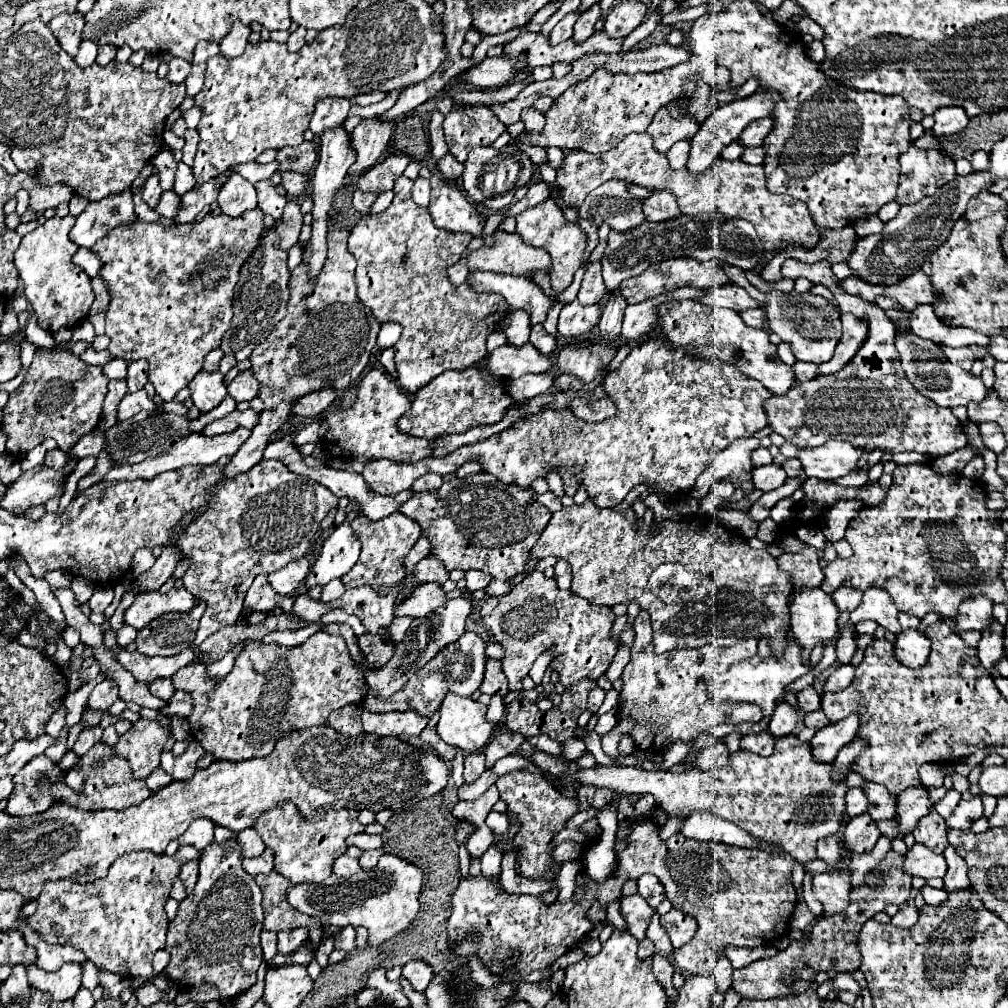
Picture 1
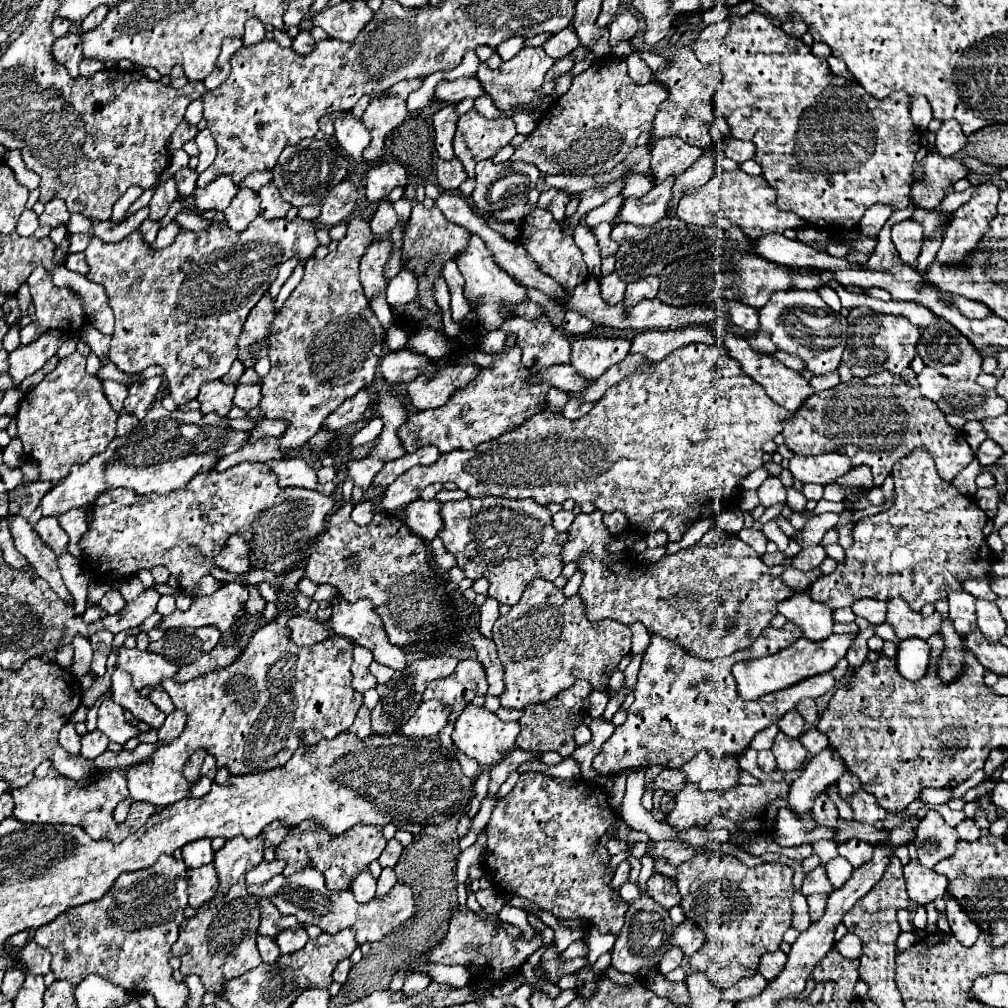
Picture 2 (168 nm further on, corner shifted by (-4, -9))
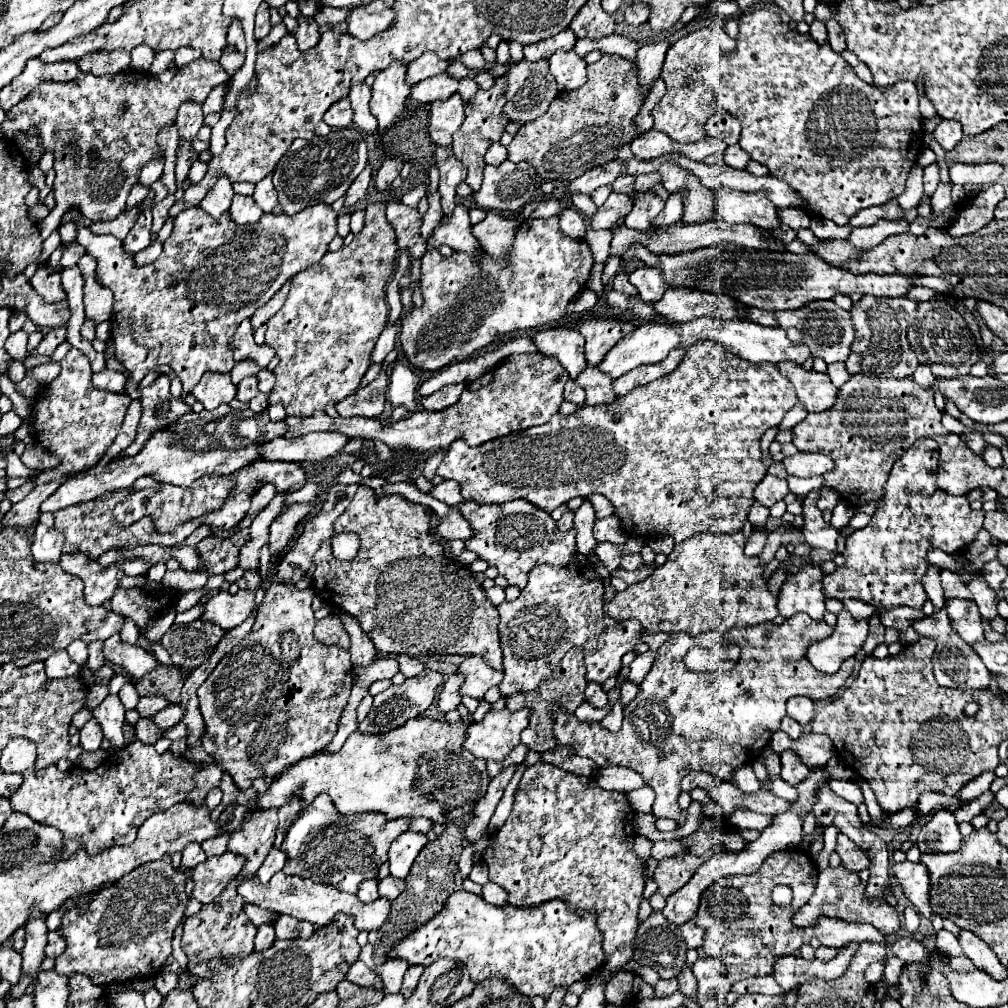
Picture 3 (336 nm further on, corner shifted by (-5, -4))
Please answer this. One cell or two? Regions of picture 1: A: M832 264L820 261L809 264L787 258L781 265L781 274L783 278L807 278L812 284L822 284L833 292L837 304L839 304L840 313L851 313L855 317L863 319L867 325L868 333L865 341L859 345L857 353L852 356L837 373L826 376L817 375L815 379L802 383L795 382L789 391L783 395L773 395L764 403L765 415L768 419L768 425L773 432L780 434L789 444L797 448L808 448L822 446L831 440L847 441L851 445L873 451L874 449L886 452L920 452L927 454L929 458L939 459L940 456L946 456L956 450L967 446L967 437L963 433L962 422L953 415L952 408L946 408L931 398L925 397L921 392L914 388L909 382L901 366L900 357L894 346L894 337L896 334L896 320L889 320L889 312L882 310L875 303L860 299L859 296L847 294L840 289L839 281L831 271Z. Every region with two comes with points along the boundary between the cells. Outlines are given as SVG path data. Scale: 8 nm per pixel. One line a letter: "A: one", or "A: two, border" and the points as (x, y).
A: one

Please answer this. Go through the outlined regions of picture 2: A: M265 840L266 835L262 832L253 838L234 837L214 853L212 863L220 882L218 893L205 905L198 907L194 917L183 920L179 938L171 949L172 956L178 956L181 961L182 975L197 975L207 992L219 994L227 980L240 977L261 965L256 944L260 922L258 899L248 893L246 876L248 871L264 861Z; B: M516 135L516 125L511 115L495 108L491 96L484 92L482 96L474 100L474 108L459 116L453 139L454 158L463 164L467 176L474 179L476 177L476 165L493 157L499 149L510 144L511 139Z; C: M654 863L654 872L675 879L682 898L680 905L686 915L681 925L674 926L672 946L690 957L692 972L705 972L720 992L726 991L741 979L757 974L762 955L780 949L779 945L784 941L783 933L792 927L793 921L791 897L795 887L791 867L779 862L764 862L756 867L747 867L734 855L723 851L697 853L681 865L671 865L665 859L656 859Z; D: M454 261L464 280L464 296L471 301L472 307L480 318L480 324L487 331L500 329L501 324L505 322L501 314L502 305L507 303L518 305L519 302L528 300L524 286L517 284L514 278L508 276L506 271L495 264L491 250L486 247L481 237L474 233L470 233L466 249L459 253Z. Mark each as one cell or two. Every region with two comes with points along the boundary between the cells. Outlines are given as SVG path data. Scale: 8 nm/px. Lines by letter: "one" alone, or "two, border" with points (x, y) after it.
A: one
B: two, border (474, 107), (487, 118), (494, 118), (505, 114)
C: two, border (686, 918), (688, 917), (692, 920), (704, 934), (702, 945), (689, 956)
D: one

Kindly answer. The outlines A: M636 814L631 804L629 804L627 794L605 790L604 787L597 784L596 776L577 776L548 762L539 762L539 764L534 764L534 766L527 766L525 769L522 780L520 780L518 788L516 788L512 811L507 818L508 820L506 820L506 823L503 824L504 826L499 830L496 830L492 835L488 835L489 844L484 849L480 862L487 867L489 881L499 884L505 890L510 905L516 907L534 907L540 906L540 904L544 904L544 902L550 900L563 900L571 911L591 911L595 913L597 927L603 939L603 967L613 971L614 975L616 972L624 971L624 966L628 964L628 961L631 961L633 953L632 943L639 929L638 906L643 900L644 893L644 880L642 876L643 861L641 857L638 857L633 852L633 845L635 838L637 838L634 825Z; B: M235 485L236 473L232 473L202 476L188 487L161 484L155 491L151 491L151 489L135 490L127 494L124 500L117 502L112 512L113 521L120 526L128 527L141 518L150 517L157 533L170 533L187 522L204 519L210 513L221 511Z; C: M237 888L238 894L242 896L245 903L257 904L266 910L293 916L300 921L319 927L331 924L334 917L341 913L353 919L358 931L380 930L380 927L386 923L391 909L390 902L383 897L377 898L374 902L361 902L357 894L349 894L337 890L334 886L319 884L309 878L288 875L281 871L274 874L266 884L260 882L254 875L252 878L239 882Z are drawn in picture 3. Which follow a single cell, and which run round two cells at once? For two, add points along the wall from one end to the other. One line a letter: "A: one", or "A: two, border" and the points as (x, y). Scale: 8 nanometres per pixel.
A: one
B: one
C: one

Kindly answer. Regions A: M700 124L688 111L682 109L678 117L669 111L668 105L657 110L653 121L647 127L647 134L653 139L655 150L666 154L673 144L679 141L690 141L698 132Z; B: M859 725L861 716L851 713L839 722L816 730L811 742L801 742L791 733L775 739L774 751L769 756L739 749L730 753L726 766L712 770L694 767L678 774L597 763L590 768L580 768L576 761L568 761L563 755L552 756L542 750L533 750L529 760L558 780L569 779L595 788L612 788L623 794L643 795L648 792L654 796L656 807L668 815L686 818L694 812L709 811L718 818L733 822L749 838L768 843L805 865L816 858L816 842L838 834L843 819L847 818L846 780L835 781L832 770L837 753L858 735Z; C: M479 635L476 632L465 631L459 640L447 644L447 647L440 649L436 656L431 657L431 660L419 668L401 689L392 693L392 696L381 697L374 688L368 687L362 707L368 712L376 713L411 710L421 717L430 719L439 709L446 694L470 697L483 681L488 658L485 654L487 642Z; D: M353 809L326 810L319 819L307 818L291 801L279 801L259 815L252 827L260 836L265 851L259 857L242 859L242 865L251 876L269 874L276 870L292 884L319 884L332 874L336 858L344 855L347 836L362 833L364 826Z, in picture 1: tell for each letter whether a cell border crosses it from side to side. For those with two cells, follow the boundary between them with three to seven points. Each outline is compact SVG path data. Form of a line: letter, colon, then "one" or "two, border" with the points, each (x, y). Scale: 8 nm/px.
A: one
B: two, border (810, 742), (810, 747), (816, 759), (833, 761)
C: one
D: two, border (265, 847), (273, 853), (274, 869)

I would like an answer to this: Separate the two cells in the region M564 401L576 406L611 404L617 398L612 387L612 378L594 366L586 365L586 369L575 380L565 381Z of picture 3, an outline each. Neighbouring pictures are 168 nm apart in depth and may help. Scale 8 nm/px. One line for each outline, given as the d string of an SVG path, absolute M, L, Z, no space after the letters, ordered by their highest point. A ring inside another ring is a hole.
M586 365L586 369L575 381L585 390L585 404L611 404L617 398L613 391L612 378L597 367Z
M572 379L565 381L563 397L564 401L568 400L568 402L571 402L576 406L583 407L586 403L585 390Z

